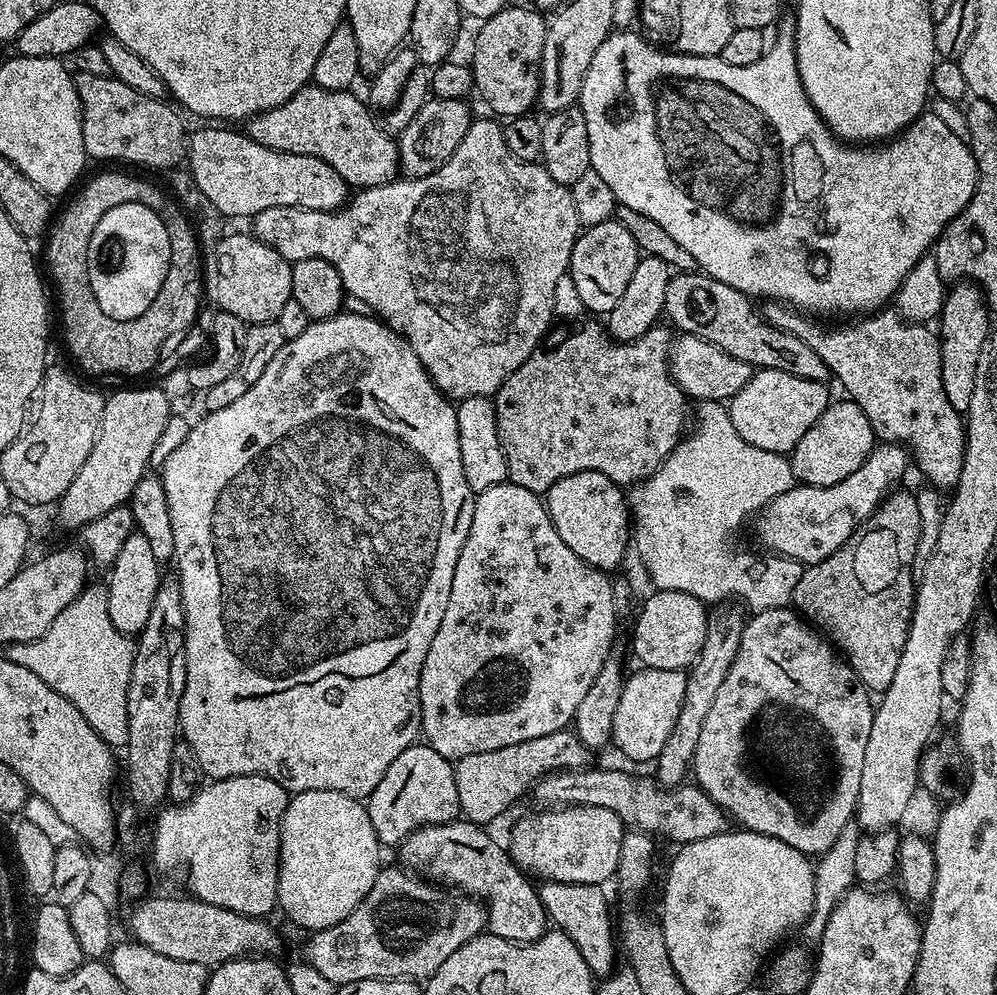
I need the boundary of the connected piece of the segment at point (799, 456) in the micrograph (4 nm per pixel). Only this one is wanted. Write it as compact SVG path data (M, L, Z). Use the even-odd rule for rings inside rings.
M843 398L837 402L829 403L828 408L820 415L818 422L802 434L802 442L790 453L793 477L800 484L813 484L814 486L830 486L834 482L842 482L842 478L850 478L854 470L866 462L874 447L872 427L851 398Z

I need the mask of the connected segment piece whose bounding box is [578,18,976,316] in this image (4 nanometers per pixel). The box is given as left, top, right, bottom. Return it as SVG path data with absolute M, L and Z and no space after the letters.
M792 18L783 20L779 21L778 27L775 29L775 32L777 31L776 41L773 44L771 41L770 47L765 51L764 56L758 58L758 62L753 62L750 66L730 66L721 56L685 56L679 52L665 50L663 47L653 43L651 39L645 38L639 31L636 33L636 30L613 31L602 42L602 46L598 46L598 50L586 70L586 78L582 82L582 90L580 91L580 99L578 101L578 107L586 118L586 134L590 138L591 168L610 185L610 190L614 190L614 198L617 205L629 208L630 210L638 210L638 214L646 214L646 218L658 222L658 226L663 226L666 234L671 234L674 242L679 242L682 245L682 250L687 250L696 259L696 267L703 275L713 276L718 282L726 282L726 286L734 286L734 290L744 292L750 298L768 296L764 298L772 302L787 302L791 307L803 310L808 314L816 314L812 312L821 312L824 316L836 316L839 312L871 314L883 309L887 305L884 303L887 300L889 303L895 297L897 290L900 289L902 282L906 278L906 274L910 274L910 270L923 256L929 255L930 249L935 245L936 240L944 233L944 227L970 202L970 198L976 189L976 160L972 158L971 151L966 150L963 143L958 142L955 137L949 135L946 123L936 117L931 110L921 112L909 128L905 128L899 136L887 141L883 146L853 146L847 142L837 140L833 136L832 131L824 125L823 118L814 110L814 106L802 86L802 78L798 74L798 62L796 61L796 21Z

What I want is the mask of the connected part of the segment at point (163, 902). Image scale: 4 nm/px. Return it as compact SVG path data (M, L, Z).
M151 896L141 899L133 907L137 908L133 910L132 917L128 920L129 926L132 927L131 939L158 954L166 954L166 958L178 958L178 962L198 962L205 966L215 966L224 964L228 960L237 960L239 956L275 957L277 955L280 936L268 925L267 919L238 914L222 906L210 906L210 902L202 902L195 898L183 900L180 896Z

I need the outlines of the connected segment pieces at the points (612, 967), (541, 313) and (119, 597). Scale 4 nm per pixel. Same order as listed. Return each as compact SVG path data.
M553 880L541 883L538 888L542 906L548 911L549 921L559 931L565 932L574 946L578 946L578 954L582 954L586 966L596 978L610 976L618 967L618 936L614 931L614 914L612 918L604 890L598 884L571 884Z
M473 119L470 130L466 130L466 138L458 142L458 150L454 150L454 154L450 154L448 161L438 170L434 170L434 174L426 174L417 180L395 178L388 184L359 189L355 193L356 197L353 195L343 207L332 212L274 206L262 210L250 220L251 231L255 236L266 246L278 250L282 258L290 262L325 259L332 263L341 276L345 293L351 298L353 296L354 299L361 300L368 307L365 309L369 313L383 320L410 345L414 354L418 354L418 362L422 362L426 374L430 374L436 384L436 389L453 402L479 396L495 397L502 382L506 382L506 378L510 378L510 374L514 374L514 370L518 370L518 366L522 366L522 362L526 362L526 358L530 358L530 354L541 347L540 339L543 338L548 323L554 320L554 288L558 278L569 271L576 238L582 231L578 210L574 210L571 187L554 182L543 163L522 162L514 158L514 154L506 150L501 125L495 119L492 120Z
M133 530L130 538L122 542L122 550L118 550L118 558L114 558L107 573L108 609L110 622L114 622L114 630L135 637L144 629L146 618L150 618L150 610L154 606L154 594L158 594L158 586L162 579L160 570L162 563L154 558L147 538L141 532Z

